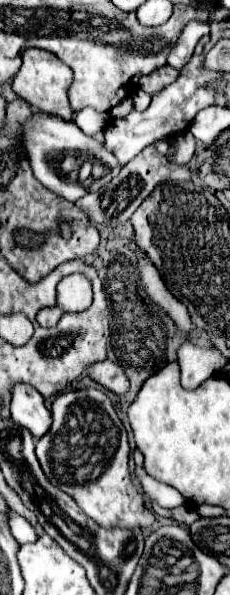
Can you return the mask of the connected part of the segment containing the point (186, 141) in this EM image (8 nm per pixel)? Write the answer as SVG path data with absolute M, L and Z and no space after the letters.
M181 131L175 135L175 157L173 163L189 163L195 153L195 137L189 131Z

